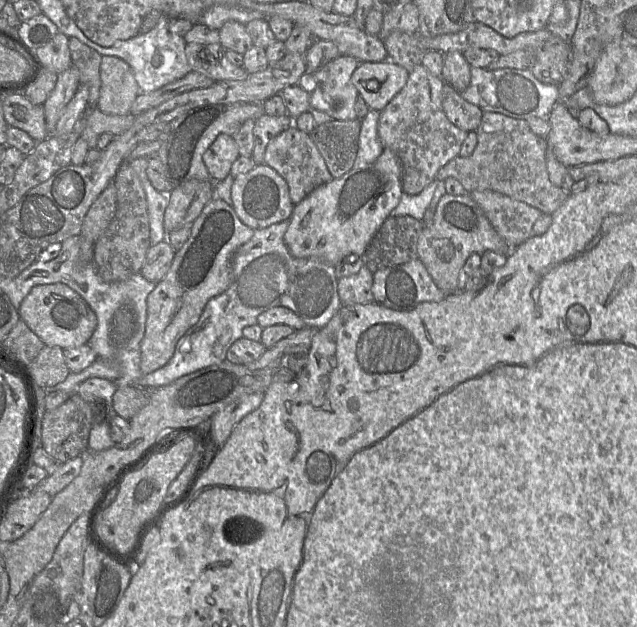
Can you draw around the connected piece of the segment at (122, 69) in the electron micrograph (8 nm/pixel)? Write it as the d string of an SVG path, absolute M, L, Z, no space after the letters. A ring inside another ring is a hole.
M102 56L101 87L96 107L105 114L127 115L141 93L132 68L114 56Z

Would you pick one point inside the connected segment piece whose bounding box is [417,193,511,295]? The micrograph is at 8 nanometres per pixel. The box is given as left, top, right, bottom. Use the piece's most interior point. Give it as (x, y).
(459, 228)

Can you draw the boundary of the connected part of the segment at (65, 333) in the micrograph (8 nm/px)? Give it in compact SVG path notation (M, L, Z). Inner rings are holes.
M64 283L34 286L21 302L18 314L46 346L62 349L87 344L97 326L96 314L88 303Z

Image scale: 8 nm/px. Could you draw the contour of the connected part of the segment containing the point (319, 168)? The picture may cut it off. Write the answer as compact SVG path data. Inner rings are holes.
M295 125L270 140L265 150L264 164L273 168L286 180L290 198L295 205L317 187L334 179L310 135Z

